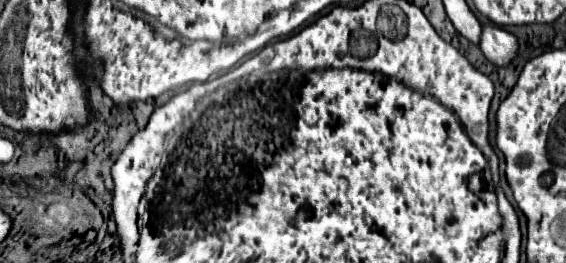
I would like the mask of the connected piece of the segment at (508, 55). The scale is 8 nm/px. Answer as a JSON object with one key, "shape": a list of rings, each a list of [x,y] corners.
{"shape":[[[486,23],[482,27],[482,35],[480,35],[480,49],[494,65],[502,67],[502,65],[508,65],[516,57],[518,43],[512,33],[504,31],[502,27],[496,27],[492,23]]]}

